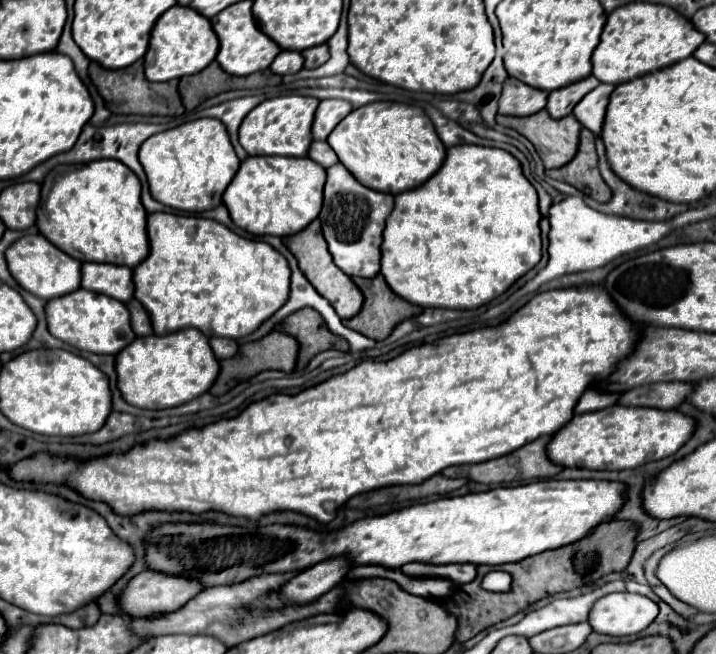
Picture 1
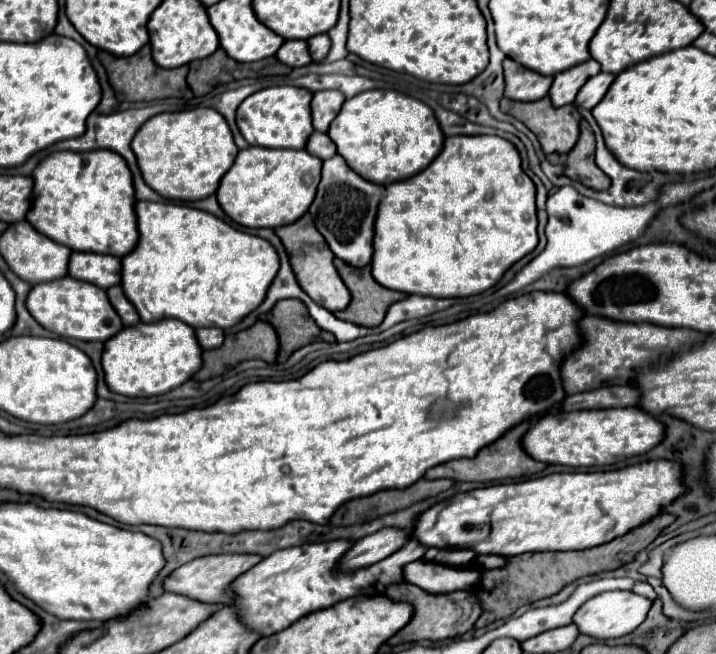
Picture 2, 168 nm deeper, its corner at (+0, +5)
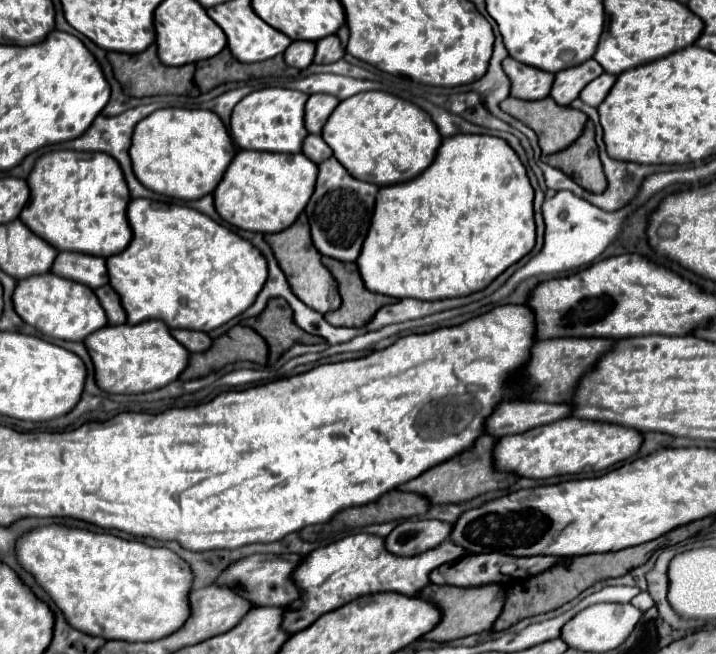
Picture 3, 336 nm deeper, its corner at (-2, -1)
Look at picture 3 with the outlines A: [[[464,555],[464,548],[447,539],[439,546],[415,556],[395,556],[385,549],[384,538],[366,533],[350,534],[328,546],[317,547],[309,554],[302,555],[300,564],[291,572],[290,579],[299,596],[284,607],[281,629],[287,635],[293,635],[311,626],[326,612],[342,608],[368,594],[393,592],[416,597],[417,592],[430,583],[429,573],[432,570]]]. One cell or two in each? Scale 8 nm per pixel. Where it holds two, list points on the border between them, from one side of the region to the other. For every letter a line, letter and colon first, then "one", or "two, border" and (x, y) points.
A: one

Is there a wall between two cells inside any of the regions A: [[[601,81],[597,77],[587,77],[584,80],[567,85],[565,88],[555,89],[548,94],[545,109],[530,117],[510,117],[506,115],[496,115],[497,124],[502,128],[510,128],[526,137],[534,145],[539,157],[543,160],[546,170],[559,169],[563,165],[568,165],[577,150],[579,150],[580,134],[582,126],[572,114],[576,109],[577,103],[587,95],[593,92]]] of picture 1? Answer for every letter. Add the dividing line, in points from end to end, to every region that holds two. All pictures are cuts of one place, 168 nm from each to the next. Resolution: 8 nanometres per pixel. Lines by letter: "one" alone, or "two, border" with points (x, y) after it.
A: two, border (545, 108), (550, 116), (558, 119), (572, 114)

